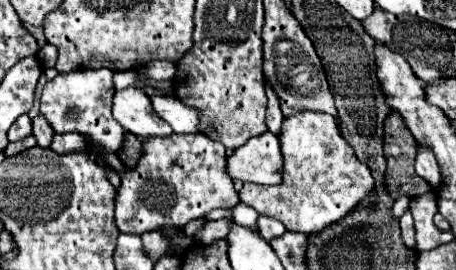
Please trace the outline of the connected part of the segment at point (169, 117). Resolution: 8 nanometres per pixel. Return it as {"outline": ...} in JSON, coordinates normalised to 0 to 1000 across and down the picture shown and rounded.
{"outline":[[[336,352],[336,404],[349,419],[353,441],[362,441],[384,493],[432,493],[436,485],[436,404],[406,396],[388,359],[353,359]]]}

